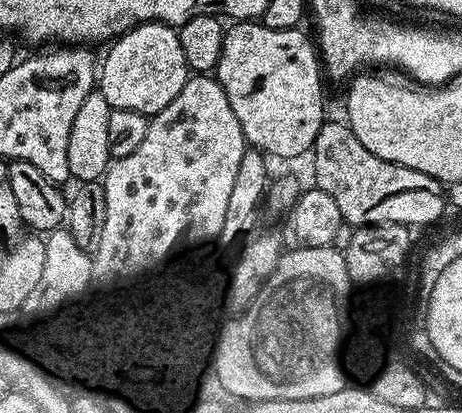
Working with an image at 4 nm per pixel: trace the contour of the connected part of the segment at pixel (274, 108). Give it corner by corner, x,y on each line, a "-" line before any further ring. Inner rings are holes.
237,22
232,27
225,33
215,78
223,86
231,110
235,110
239,126
243,126
246,145
257,148
266,157
282,156
282,161
288,162
293,156
312,149
319,130
327,122
325,92
321,89
323,68
319,63
318,49
310,37
309,41
301,33
300,27
271,30
260,22

